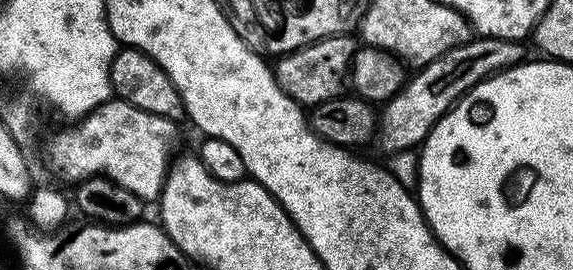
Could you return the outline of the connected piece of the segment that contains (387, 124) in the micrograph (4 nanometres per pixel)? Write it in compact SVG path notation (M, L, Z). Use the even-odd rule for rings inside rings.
M474 37L462 46L443 52L435 60L420 67L417 74L408 79L393 98L384 103L379 114L379 129L375 135L376 141L381 141L385 152L394 150L413 150L420 147L425 137L432 132L435 125L451 107L460 100L473 86L479 85L492 74L500 74L512 66L520 66L526 61L524 45L502 38Z

